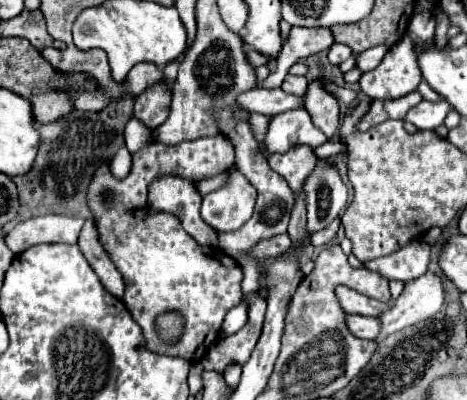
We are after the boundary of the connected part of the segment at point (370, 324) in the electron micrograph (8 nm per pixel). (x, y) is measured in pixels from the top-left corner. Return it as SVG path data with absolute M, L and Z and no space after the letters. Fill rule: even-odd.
M346 315L346 323L352 335L360 339L376 339L380 333L380 319L362 317L362 315Z

